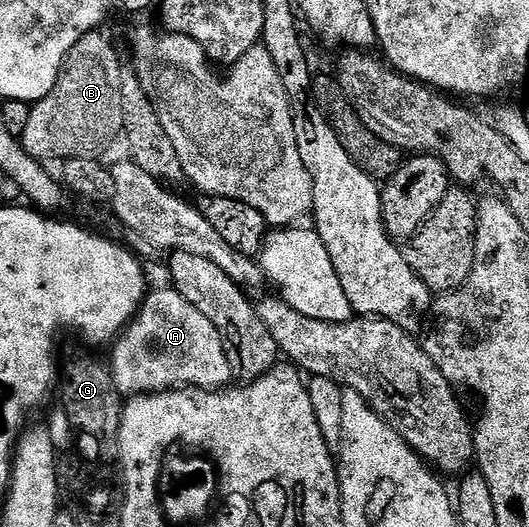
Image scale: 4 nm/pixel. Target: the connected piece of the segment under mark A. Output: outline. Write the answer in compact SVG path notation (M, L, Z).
M172 287L166 289L158 289L147 292L145 301L138 308L138 312L134 314L134 320L127 324L122 330L120 336L113 342L114 358L109 358L108 364L114 374L114 386L118 388L119 393L123 395L141 395L143 393L164 393L168 389L181 389L189 387L191 389L221 389L229 386L232 381L230 364L228 363L228 355L224 355L224 342L220 339L220 331L216 331L216 327L212 327L212 323L204 315L200 315L200 311L196 311L196 307L192 307L192 303L188 303L188 299L184 299L184 295L180 295Z

